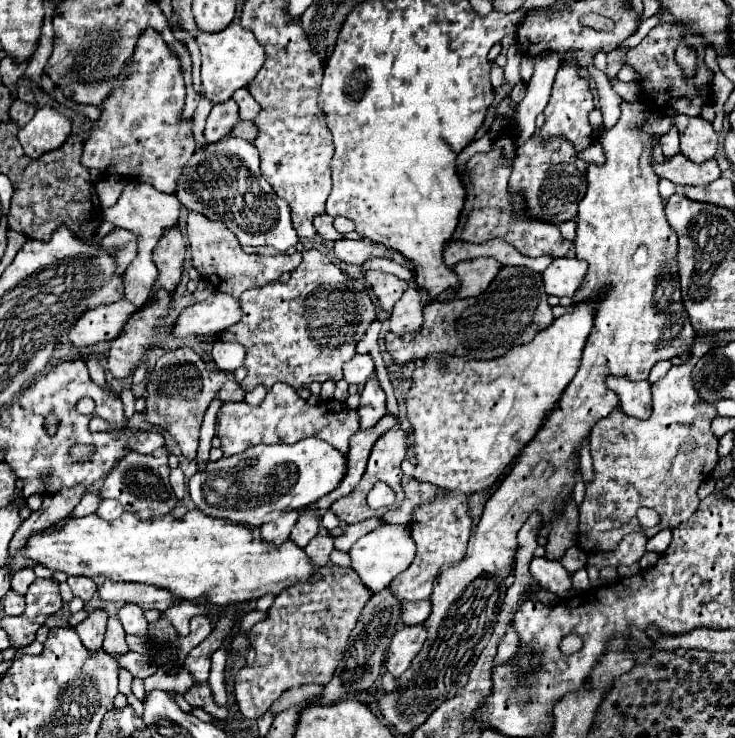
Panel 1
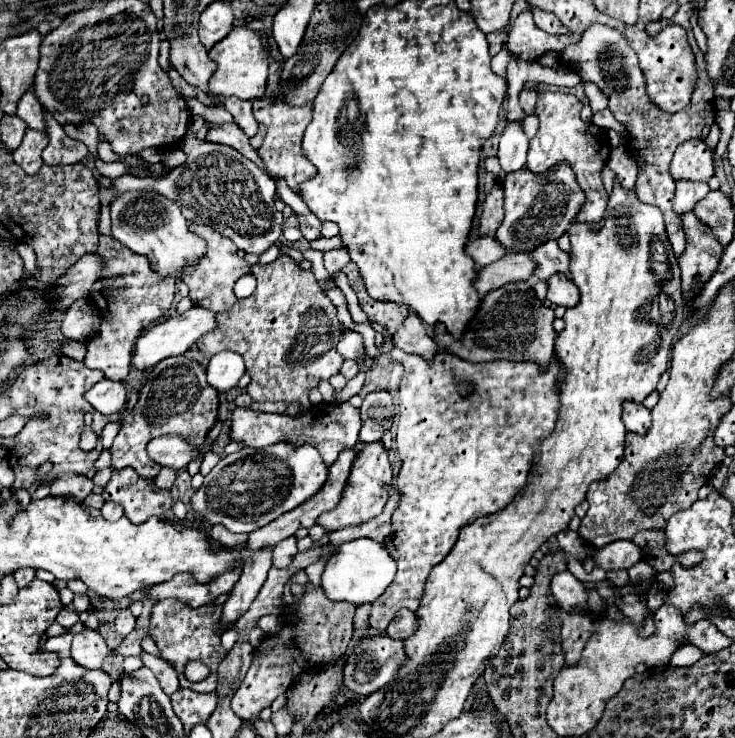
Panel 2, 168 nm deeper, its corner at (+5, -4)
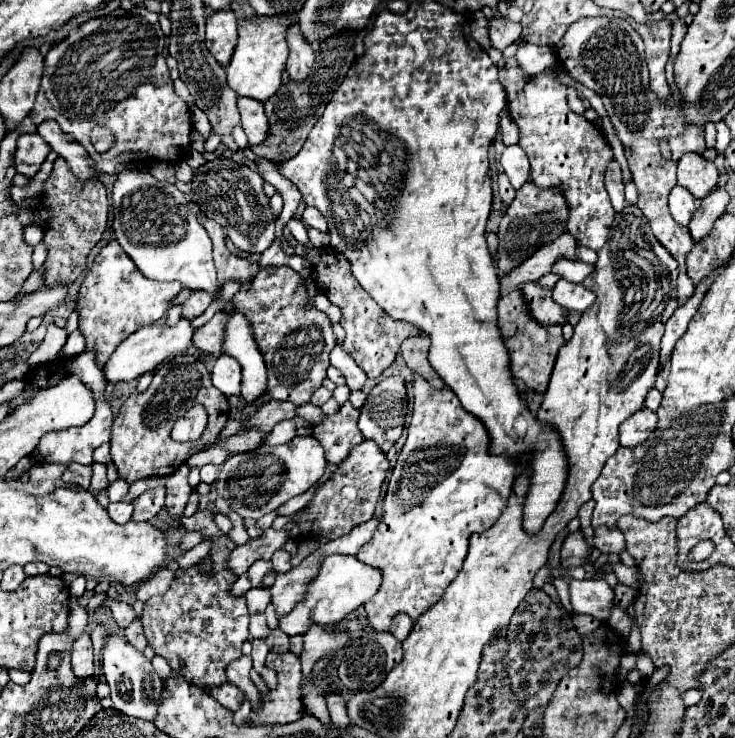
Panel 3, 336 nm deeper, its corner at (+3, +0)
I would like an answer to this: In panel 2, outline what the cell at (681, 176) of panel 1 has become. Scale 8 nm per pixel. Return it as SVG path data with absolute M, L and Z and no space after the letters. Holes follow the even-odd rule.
M679 181L675 199L673 199L673 211L681 217L695 209L695 205L709 193L709 185L701 181Z

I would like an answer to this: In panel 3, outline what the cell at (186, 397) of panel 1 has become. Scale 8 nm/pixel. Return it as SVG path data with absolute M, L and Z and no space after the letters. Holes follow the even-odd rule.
M183 361L163 363L155 375L147 391L133 393L119 415L113 421L113 435L111 435L111 457L119 471L119 477L133 483L137 479L155 477L155 475L169 475L181 463L185 463L193 453L197 453L195 443L175 443L169 439L169 433L179 417L191 409L191 405L203 405L209 415L207 429L203 431L203 443L213 443L221 433L229 411L227 397L213 387L211 373L207 371L203 361Z

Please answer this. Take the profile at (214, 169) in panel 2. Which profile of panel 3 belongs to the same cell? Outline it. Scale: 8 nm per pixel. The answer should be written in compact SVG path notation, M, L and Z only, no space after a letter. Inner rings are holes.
M213 155L205 159L207 165L199 167L189 181L191 197L207 219L217 221L235 247L247 253L263 253L275 239L275 215L269 197L263 191L263 177L249 165L239 165L231 157Z

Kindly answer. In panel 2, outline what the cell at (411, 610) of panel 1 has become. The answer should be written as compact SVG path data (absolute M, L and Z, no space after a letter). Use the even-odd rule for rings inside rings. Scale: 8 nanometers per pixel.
M401 609L395 617L393 617L393 621L389 623L389 627L387 627L387 635L389 637L393 637L393 639L407 639L407 637L411 637L413 633L415 633L415 629L417 629L417 617L415 617L415 613L413 611L409 611L409 609Z

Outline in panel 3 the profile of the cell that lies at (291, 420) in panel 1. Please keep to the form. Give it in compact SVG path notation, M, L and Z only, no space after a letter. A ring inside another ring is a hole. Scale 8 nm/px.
M347 401L335 415L325 417L319 425L313 427L313 437L325 449L325 457L329 463L339 465L347 459L353 447L363 443L363 435L357 429L357 417L359 409L355 409Z

